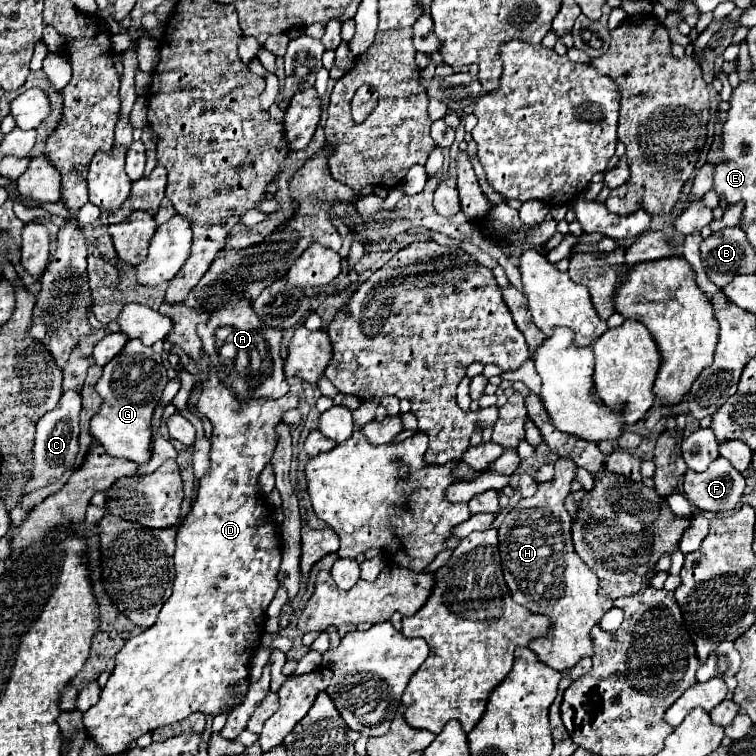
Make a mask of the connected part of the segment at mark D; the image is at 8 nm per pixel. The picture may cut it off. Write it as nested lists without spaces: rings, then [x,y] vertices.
[[[209,371],[209,379],[203,381],[203,391],[201,391],[201,397],[197,401],[197,409],[209,417],[211,425],[213,425],[213,437],[211,437],[211,471],[209,475],[205,475],[199,483],[199,491],[197,491],[197,499],[187,515],[187,519],[181,523],[181,527],[177,529],[177,547],[175,547],[175,553],[173,553],[173,559],[175,559],[175,581],[173,581],[173,593],[171,597],[163,603],[161,611],[159,611],[159,617],[155,621],[155,625],[151,625],[149,629],[145,629],[143,633],[131,637],[131,641],[127,641],[121,651],[117,653],[115,657],[115,669],[105,685],[105,689],[101,691],[101,699],[97,705],[93,705],[89,711],[85,711],[83,715],[83,725],[87,729],[87,733],[91,735],[91,739],[101,745],[101,749],[105,751],[105,755],[111,755],[111,753],[123,753],[137,737],[141,737],[143,733],[147,731],[153,731],[157,727],[163,727],[163,725],[171,725],[171,723],[177,723],[177,721],[183,721],[189,713],[193,711],[201,711],[201,713],[213,713],[213,715],[219,715],[225,705],[227,705],[227,699],[229,699],[229,693],[231,693],[231,685],[237,683],[239,679],[247,679],[249,677],[249,661],[253,657],[253,653],[257,651],[257,645],[259,645],[259,637],[263,633],[263,625],[265,625],[265,617],[267,617],[267,607],[269,603],[273,601],[275,593],[277,593],[277,571],[279,571],[279,565],[281,565],[281,543],[279,543],[279,535],[277,535],[277,529],[275,529],[275,519],[273,519],[273,511],[267,507],[265,503],[265,497],[259,493],[257,489],[257,477],[259,473],[263,471],[263,467],[269,463],[271,455],[273,455],[273,449],[275,449],[275,443],[277,443],[277,435],[275,435],[275,425],[281,421],[281,415],[287,411],[287,409],[295,409],[297,407],[297,397],[293,395],[285,395],[285,397],[279,397],[279,399],[259,399],[259,401],[249,401],[249,403],[239,403],[231,389],[223,387],[217,379],[215,373]]]

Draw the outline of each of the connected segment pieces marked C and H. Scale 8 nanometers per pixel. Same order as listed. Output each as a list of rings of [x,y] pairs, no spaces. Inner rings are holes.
[[[65,391],[59,399],[59,405],[45,413],[37,423],[35,445],[33,445],[33,469],[27,485],[23,485],[23,493],[29,495],[31,491],[49,485],[53,479],[59,479],[65,473],[79,453],[79,411],[81,411],[81,395],[75,391]]]
[[[559,457],[554,463],[554,470],[551,481],[541,483],[533,497],[523,499],[507,513],[497,533],[503,575],[511,597],[529,611],[549,615],[551,619],[547,635],[531,641],[529,649],[535,651],[549,667],[565,671],[581,657],[593,655],[589,631],[611,609],[613,601],[597,593],[597,577],[575,553],[571,541],[573,519],[565,511],[563,499],[571,493],[569,483],[575,477],[575,463],[567,457]]]

